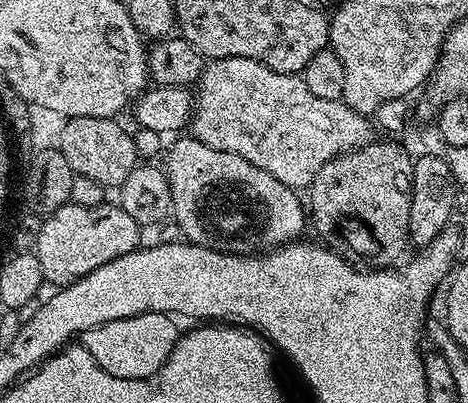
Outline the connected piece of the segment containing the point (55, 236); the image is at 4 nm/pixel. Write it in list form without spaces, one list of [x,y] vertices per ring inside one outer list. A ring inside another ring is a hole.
[[[68,203],[43,218],[33,252],[41,263],[44,282],[51,287],[62,287],[97,271],[97,267],[105,267],[105,263],[113,263],[113,259],[121,259],[121,255],[136,252],[140,248],[139,231],[140,225],[133,215],[117,203],[97,207]]]

